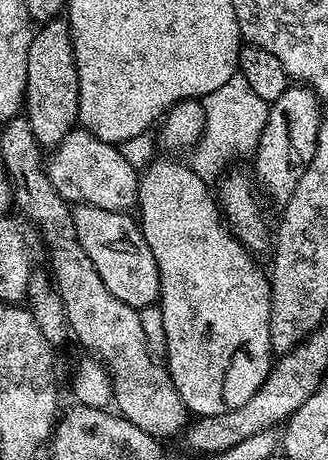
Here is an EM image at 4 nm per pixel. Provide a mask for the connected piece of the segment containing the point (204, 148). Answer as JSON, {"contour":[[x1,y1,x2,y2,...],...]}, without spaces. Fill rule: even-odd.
{"contour":[[240,74,233,75,228,82,220,85,213,93,208,93,201,100,204,111,204,129,202,135,189,152,188,162,196,174,208,184,221,180,227,174,233,159,241,155,253,156,258,149,260,133,264,133,264,125,268,121,270,108,256,92,244,81]]}

